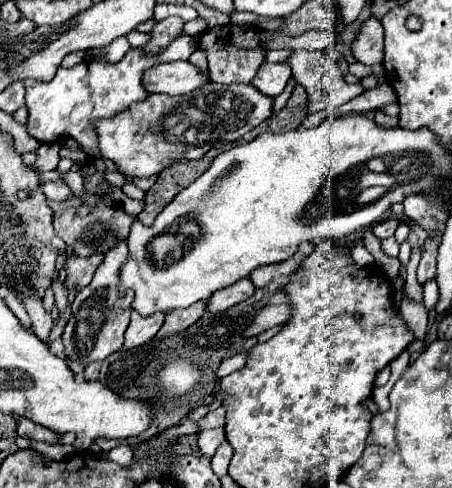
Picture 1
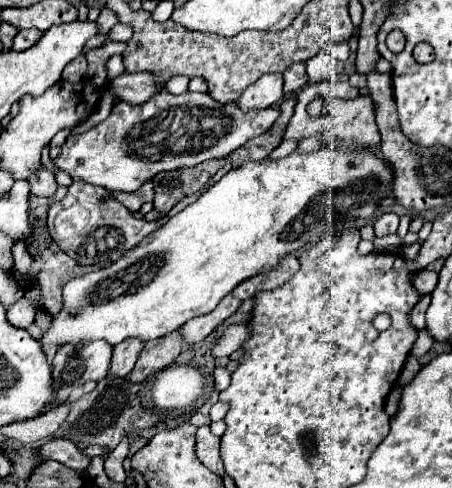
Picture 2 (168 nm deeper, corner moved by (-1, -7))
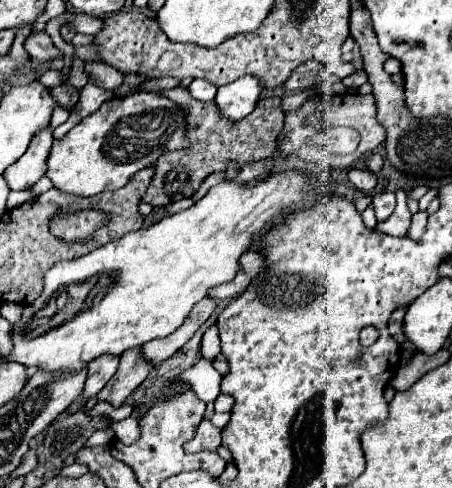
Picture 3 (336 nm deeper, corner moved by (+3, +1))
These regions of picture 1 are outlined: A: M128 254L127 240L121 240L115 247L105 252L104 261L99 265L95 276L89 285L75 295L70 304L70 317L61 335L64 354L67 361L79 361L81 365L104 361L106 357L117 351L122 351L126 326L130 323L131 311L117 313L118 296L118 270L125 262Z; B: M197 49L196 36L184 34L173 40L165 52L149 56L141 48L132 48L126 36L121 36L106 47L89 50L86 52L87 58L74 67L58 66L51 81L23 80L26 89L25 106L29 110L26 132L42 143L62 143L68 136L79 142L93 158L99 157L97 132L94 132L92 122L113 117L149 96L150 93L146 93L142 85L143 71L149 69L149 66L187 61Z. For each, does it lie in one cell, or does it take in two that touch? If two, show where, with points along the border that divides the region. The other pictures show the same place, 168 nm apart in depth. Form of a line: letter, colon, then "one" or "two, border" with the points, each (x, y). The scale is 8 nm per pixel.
A: one
B: two, border (132, 48), (113, 64), (94, 57), (87, 57)

